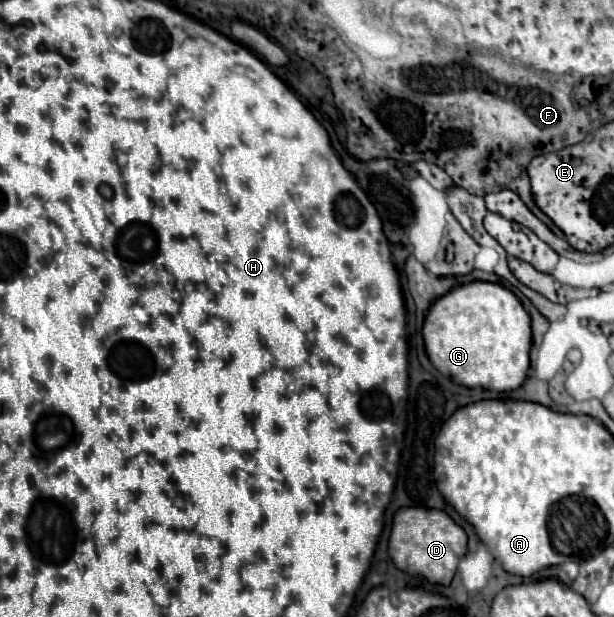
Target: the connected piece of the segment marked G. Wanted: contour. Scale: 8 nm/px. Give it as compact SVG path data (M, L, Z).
M472 281L450 289L430 307L422 335L432 365L464 387L512 391L526 379L532 345L530 315L518 297L498 283Z

